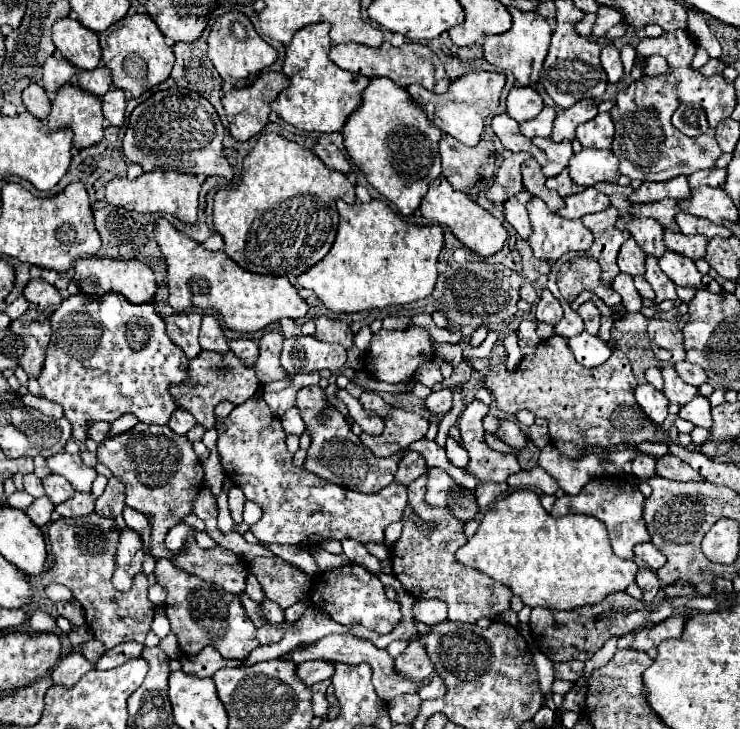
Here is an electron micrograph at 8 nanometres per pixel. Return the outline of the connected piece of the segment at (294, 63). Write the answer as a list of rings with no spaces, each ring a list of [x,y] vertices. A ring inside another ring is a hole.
[[[312,23],[302,27],[292,41],[286,45],[284,73],[288,77],[288,87],[272,101],[272,111],[276,111],[286,123],[302,131],[332,133],[340,131],[348,115],[360,105],[362,91],[370,83],[368,77],[338,69],[336,63],[328,59],[332,47],[328,23]]]

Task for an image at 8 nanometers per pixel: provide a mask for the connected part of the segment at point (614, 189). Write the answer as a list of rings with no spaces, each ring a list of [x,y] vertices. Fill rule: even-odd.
[[[598,183],[596,185],[598,191],[602,191],[604,195],[608,195],[608,199],[612,201],[612,205],[620,211],[620,215],[624,217],[632,217],[630,215],[630,207],[632,203],[628,201],[628,197],[634,193],[634,189],[628,185],[628,187],[622,187],[622,185],[616,185],[616,183]]]

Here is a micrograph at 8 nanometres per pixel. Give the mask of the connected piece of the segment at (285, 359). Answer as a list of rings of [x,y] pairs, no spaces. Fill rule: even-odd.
[[[290,337],[284,341],[282,349],[282,367],[288,373],[310,373],[310,371],[320,371],[320,369],[342,369],[346,365],[346,349],[338,343],[322,343],[316,337]]]

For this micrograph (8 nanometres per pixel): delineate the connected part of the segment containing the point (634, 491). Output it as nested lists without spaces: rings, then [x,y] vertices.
[[[598,477],[590,481],[578,495],[564,495],[562,499],[558,499],[550,515],[562,517],[568,513],[584,513],[584,515],[598,517],[608,527],[614,553],[622,559],[632,559],[634,545],[650,541],[642,519],[642,503],[644,503],[644,495],[638,491],[638,485],[626,481],[624,477]]]

